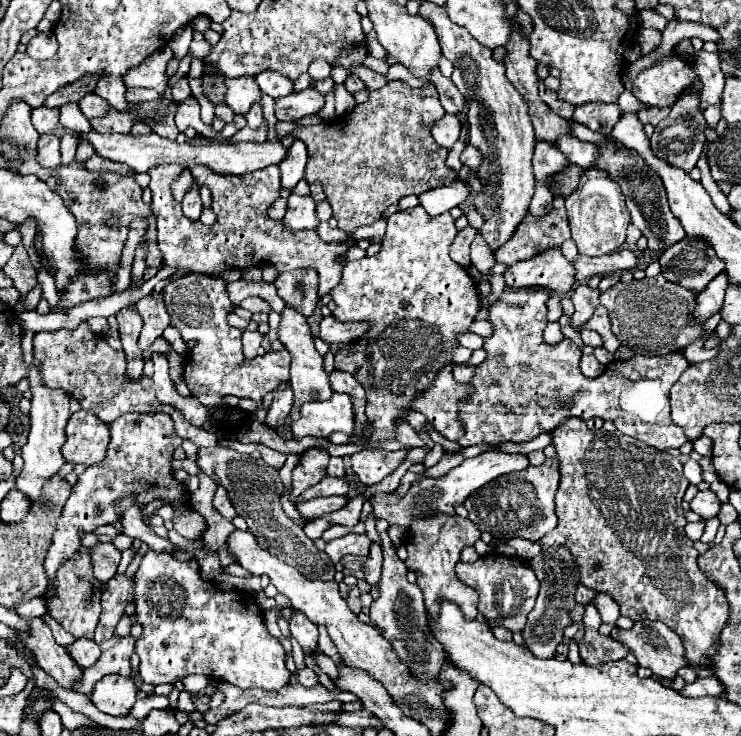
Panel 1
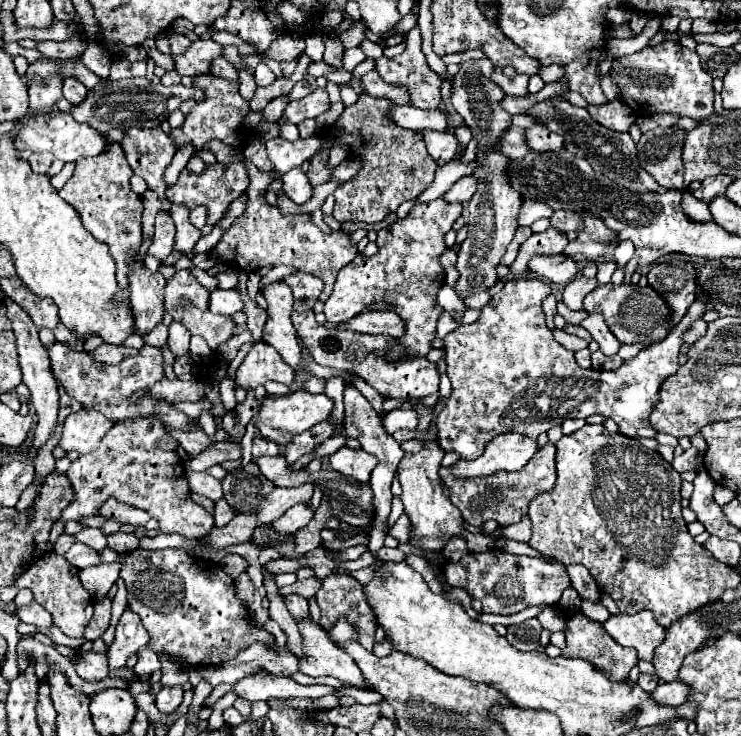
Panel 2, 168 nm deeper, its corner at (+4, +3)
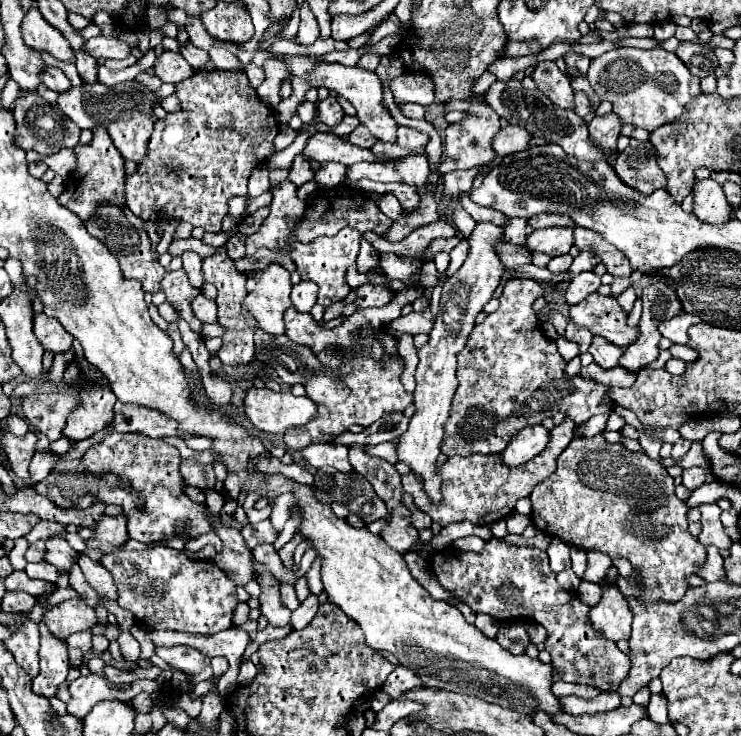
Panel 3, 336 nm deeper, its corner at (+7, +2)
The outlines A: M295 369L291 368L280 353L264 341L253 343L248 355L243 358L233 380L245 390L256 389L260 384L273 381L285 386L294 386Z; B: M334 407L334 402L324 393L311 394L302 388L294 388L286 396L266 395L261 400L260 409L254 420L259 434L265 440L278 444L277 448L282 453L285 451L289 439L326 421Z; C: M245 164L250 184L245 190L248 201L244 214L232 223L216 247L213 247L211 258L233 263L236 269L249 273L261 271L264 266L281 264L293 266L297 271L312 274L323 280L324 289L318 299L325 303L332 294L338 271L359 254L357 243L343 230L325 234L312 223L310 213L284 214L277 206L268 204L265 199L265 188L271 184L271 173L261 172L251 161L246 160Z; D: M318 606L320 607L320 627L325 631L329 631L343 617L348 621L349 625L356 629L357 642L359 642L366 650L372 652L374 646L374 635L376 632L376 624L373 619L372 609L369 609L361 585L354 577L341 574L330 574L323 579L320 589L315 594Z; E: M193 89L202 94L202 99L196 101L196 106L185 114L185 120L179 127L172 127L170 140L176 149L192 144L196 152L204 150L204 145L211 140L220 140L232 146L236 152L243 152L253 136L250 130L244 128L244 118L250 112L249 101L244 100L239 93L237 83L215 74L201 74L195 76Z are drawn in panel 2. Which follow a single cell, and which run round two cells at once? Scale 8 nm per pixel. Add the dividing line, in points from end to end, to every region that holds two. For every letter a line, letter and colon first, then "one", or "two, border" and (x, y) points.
A: one
B: one
C: one
D: one
E: one

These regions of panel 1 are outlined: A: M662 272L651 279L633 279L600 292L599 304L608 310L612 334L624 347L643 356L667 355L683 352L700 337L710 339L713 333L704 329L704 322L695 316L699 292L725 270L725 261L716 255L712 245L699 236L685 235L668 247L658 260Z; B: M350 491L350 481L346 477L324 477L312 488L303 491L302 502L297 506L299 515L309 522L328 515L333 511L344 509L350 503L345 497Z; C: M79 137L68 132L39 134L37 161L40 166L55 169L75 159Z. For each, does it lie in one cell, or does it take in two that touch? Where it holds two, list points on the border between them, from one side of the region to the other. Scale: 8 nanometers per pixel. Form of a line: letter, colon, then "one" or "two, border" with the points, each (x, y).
A: two, border (660, 274), (679, 282), (698, 292)
B: two, border (343, 496), (319, 496), (302, 501)
C: two, border (60, 133), (60, 148), (61, 163)

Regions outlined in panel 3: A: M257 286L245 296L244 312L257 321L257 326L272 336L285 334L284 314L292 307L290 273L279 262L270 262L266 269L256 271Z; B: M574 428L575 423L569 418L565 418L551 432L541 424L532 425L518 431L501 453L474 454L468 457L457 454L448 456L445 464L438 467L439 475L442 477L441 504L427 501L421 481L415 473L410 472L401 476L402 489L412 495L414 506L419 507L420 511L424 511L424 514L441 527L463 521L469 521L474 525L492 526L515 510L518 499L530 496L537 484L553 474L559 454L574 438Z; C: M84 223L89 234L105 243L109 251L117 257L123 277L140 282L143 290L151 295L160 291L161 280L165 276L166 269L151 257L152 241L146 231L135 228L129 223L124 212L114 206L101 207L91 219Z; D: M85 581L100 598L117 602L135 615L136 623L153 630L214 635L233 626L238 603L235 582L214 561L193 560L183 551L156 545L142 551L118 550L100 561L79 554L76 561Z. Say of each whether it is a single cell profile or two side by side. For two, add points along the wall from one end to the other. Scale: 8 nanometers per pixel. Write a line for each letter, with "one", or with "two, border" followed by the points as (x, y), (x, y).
A: one
B: two, border (550, 432), (544, 449), (519, 466), (506, 466), (498, 458), (498, 454)
C: one
D: two, border (100, 561), (101, 565), (112, 577), (112, 581), (117, 589), (116, 601)

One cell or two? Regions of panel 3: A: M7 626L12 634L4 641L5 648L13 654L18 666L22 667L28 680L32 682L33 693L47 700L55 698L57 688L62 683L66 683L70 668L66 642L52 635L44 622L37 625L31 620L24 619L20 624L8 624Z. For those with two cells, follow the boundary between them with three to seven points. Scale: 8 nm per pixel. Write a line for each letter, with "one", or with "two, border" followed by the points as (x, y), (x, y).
A: two, border (38, 625), (38, 669), (32, 681)

